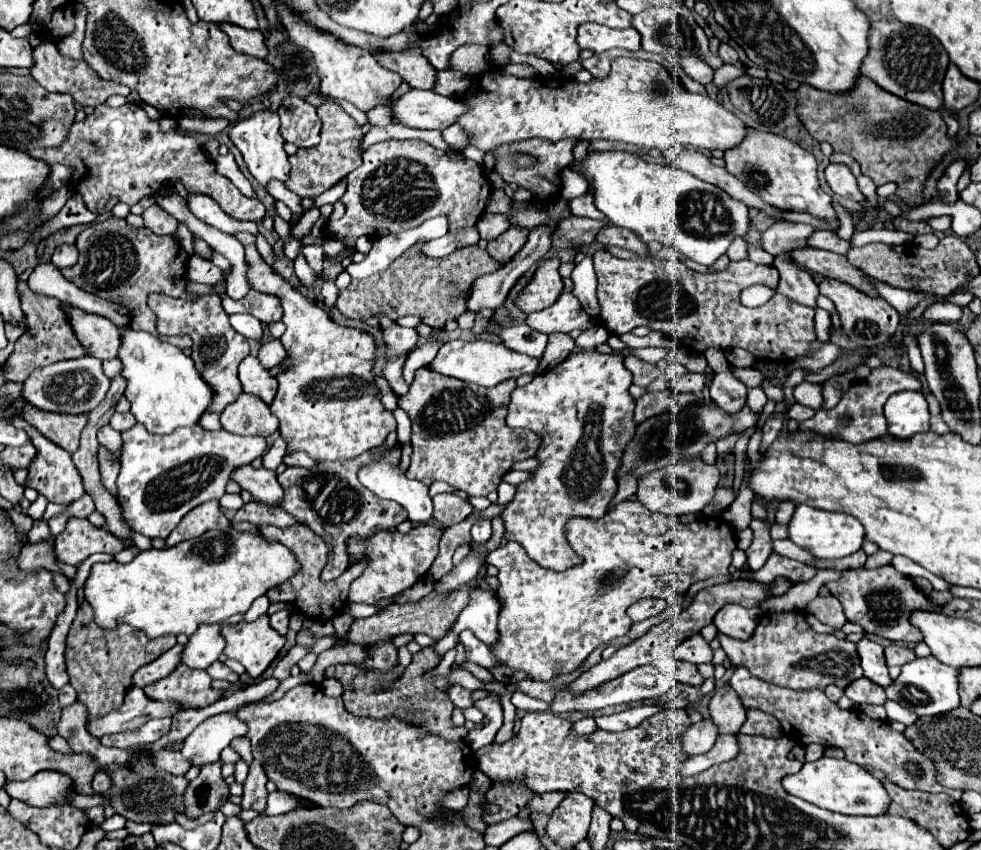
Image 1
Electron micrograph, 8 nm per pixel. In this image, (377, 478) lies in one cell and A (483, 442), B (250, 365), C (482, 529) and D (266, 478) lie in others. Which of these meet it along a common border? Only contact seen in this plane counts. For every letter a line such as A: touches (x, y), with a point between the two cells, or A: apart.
A: touches (416, 479)
B: apart
C: apart
D: apart

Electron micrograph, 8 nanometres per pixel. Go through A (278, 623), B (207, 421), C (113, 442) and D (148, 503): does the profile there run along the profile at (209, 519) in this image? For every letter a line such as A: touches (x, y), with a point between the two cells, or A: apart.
A: apart
B: apart
C: apart
D: touches (189, 511)

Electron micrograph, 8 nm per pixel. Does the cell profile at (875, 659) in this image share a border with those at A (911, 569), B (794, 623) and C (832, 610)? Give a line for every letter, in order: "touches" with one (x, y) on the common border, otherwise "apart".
A: apart
B: touches (859, 660)
C: apart

